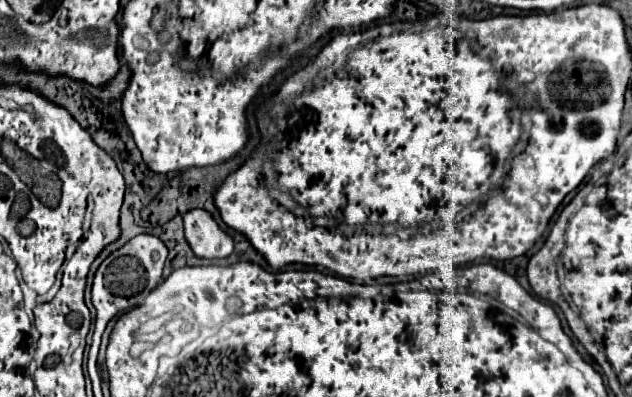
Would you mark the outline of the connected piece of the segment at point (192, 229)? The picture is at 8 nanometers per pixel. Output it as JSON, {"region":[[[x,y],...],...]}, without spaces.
{"region":[[[190,210],[184,214],[184,234],[198,258],[214,260],[232,254],[232,238],[218,228],[206,210]]]}

